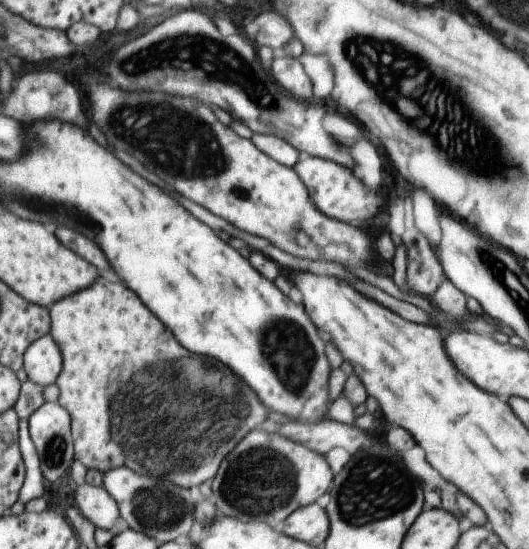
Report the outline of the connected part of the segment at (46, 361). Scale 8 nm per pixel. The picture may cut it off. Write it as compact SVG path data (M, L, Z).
M51 334L35 342L25 357L28 377L44 387L57 383L64 367L63 350Z

